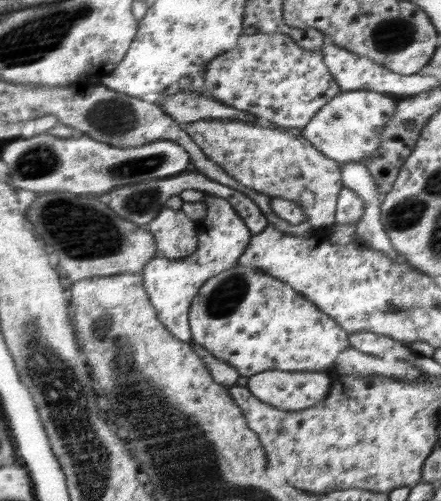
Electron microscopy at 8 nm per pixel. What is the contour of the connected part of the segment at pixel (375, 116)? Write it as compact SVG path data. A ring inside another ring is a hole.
M374 90L341 92L317 111L308 125L302 128L302 136L326 157L340 164L362 162L381 145L382 128L396 116L398 101L392 95Z

